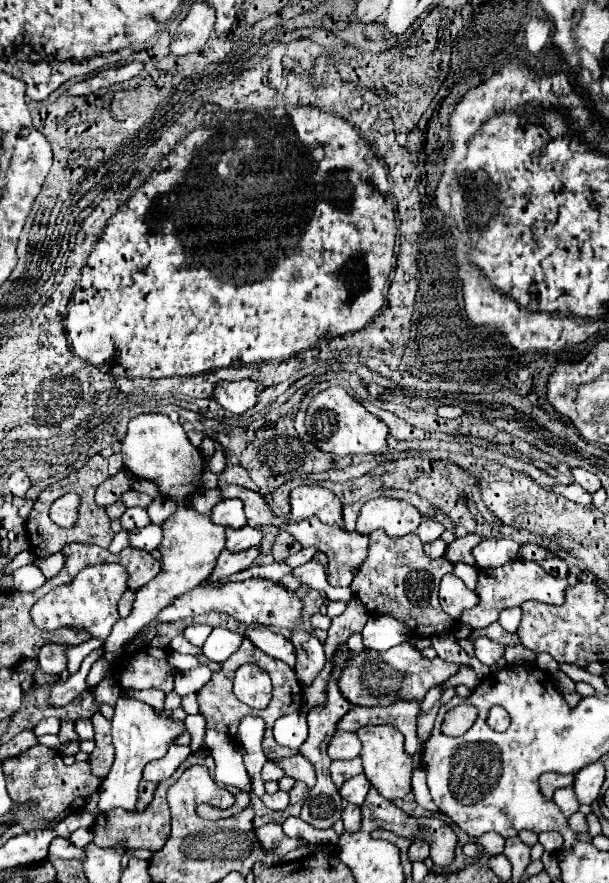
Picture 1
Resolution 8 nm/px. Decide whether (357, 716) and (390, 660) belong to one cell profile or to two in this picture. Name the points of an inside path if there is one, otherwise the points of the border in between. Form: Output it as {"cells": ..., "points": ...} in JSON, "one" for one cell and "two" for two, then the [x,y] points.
{"cells":"two","points":[[353,705],[358,705],[361,707],[376,707],[391,704],[393,701],[399,699],[412,699],[421,701]]}

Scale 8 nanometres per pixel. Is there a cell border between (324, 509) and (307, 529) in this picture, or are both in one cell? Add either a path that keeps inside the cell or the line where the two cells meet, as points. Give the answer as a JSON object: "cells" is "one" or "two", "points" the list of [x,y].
{"cells":"two","points":[[287,520],[301,522],[310,516],[316,515],[323,523],[329,523],[329,525],[334,525],[347,531]]}

